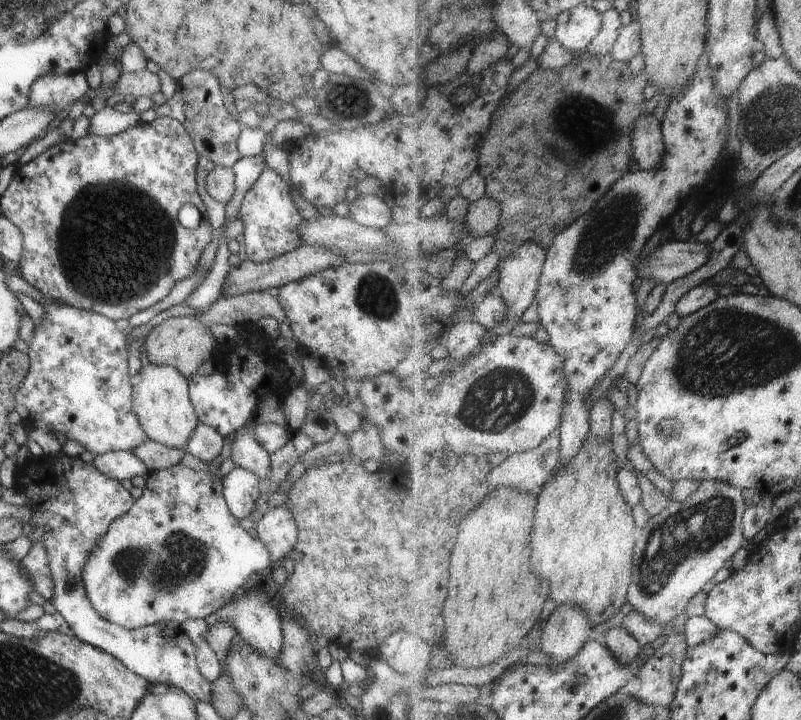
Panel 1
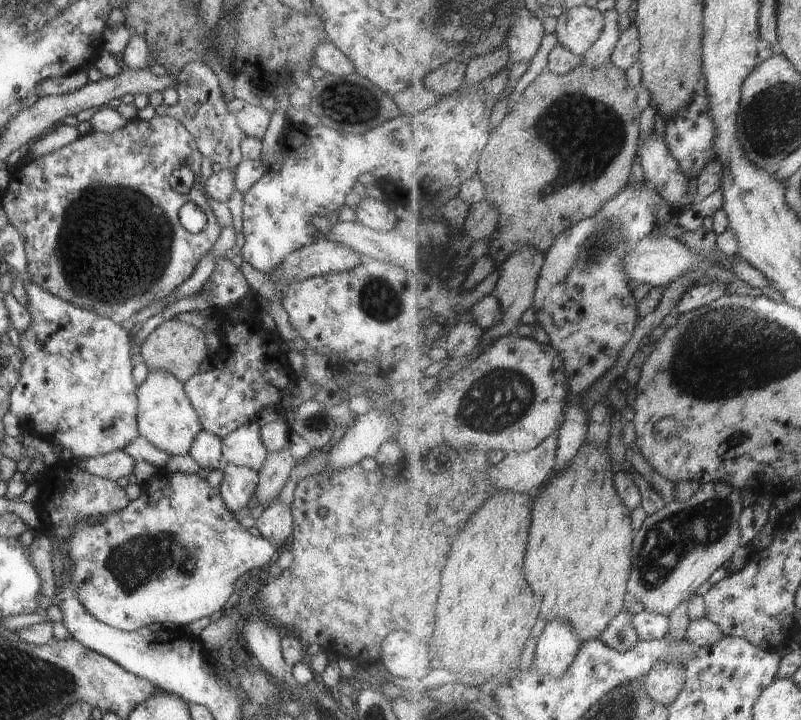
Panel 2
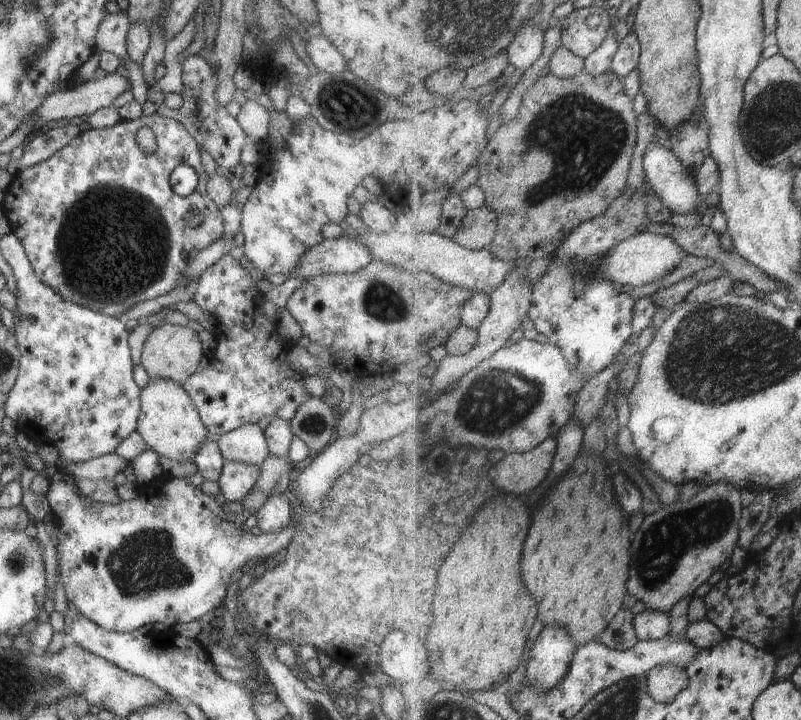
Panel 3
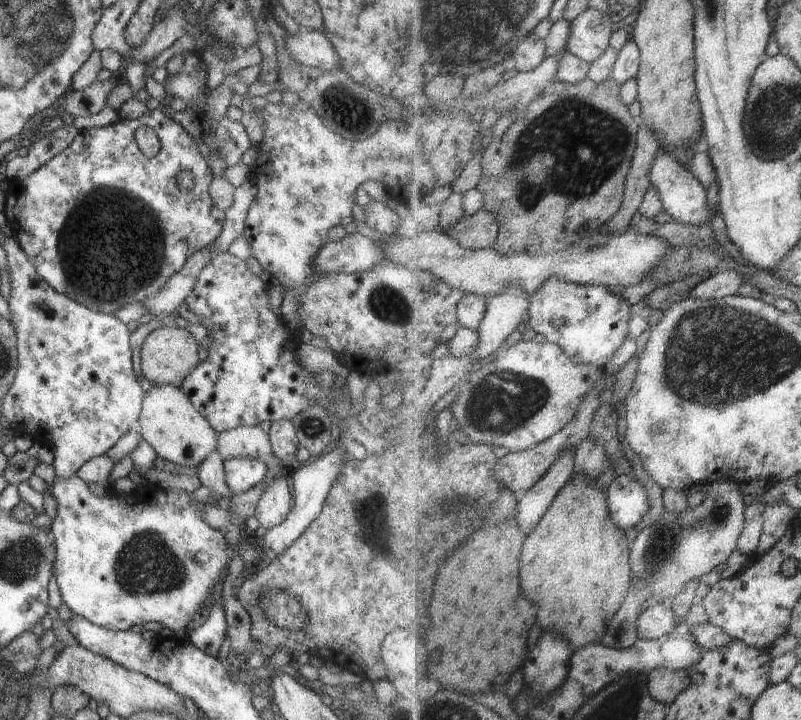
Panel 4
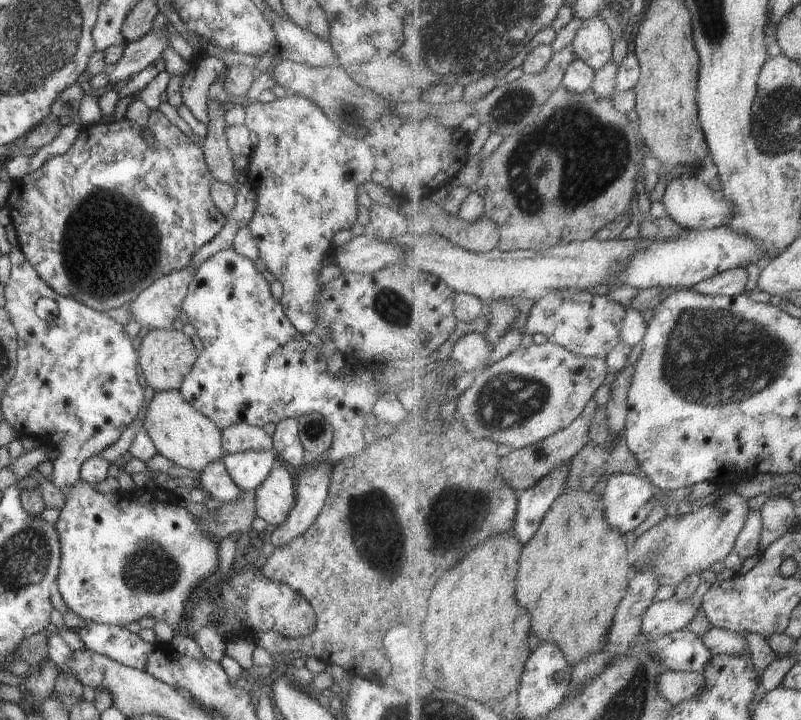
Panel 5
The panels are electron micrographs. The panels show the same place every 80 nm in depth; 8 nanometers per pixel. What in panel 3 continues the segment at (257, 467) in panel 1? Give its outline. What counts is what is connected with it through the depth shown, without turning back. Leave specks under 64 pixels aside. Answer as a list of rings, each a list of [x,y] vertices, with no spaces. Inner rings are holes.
[[[255,423],[239,426],[214,439],[224,461],[260,466],[269,454],[265,436]]]

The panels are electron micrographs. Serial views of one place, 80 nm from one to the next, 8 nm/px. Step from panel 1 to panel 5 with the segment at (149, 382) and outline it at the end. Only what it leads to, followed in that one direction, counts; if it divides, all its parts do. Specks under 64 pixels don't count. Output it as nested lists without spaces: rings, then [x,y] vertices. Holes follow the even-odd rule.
[[[167,389],[153,393],[149,404],[145,409],[145,416],[142,424],[144,431],[156,448],[156,452],[170,460],[174,465],[195,471],[200,474],[200,470],[210,462],[221,459],[221,430],[219,430],[214,422],[197,412],[190,404],[182,399],[178,390]]]

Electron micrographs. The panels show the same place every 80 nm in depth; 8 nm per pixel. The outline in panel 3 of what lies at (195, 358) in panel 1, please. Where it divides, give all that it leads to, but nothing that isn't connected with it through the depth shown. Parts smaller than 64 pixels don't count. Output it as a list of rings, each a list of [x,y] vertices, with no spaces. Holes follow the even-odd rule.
[[[163,323],[153,328],[149,336],[145,338],[140,364],[149,379],[163,378],[163,380],[175,382],[177,386],[182,386],[183,382],[197,370],[203,352],[200,339],[193,330],[179,325]]]

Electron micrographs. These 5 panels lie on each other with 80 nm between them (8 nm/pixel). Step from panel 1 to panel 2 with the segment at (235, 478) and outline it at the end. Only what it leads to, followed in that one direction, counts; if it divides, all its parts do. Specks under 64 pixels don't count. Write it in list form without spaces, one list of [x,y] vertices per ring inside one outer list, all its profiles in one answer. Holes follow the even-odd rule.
[[[223,464],[223,477],[218,485],[218,491],[225,506],[232,512],[245,507],[251,496],[254,496],[258,483],[258,474],[250,468]]]

